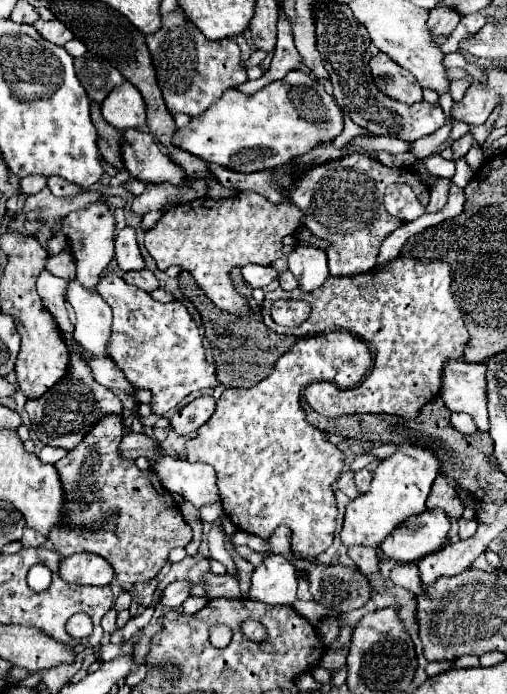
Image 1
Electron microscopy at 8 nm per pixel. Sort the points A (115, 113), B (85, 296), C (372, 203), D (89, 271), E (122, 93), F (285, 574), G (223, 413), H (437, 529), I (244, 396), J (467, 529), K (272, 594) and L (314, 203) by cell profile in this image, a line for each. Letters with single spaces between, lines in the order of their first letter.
A E
B
C L
D
F K
G I
H
J

